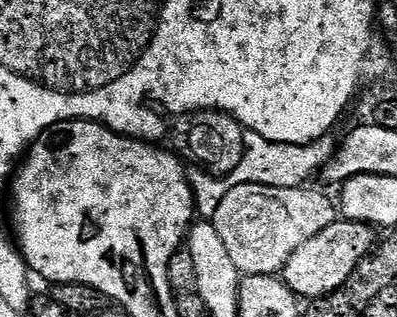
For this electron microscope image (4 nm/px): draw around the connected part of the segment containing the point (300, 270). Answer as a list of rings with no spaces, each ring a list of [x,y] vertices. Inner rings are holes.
[[[349,221],[327,222],[316,237],[304,241],[287,257],[280,272],[280,278],[286,282],[286,287],[294,295],[299,295],[302,301],[320,298],[332,293],[348,279],[351,272],[368,254],[366,247],[367,228],[360,223]]]

